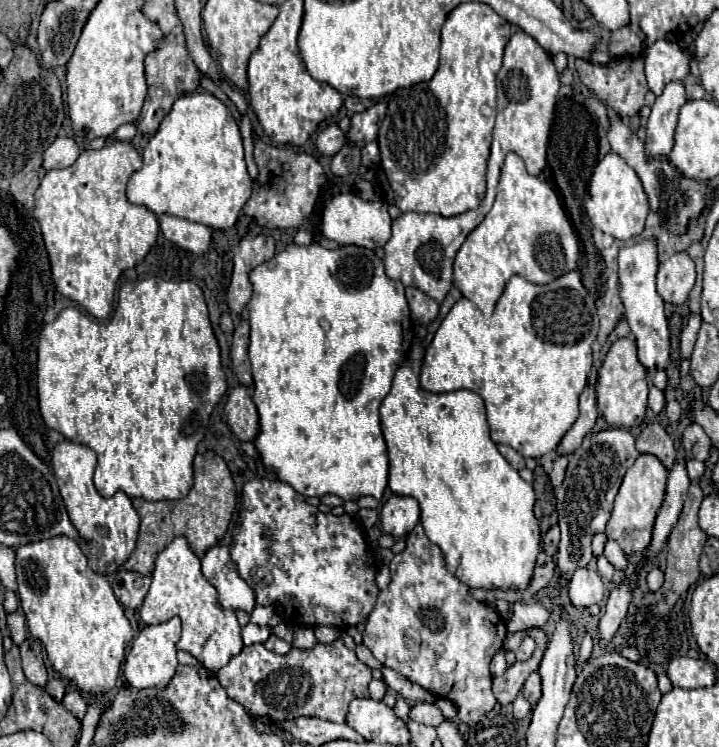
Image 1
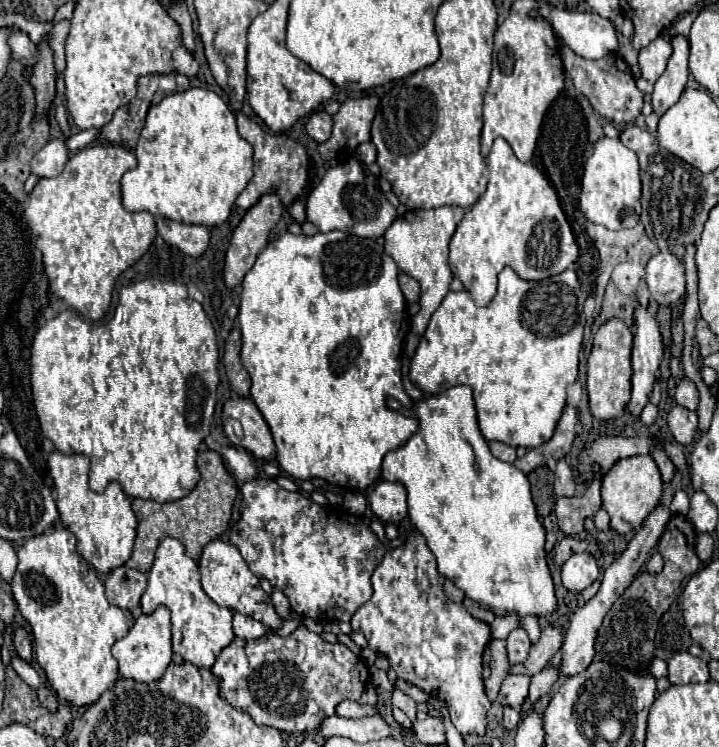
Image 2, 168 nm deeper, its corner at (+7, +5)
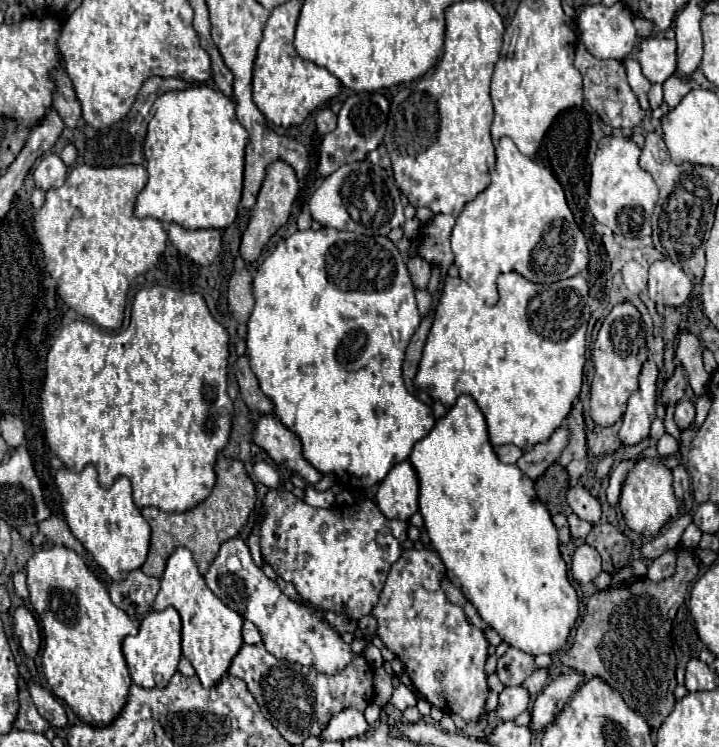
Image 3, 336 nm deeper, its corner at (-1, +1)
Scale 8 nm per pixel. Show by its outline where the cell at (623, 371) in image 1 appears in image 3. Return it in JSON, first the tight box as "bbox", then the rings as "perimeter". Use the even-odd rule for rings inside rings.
{"bbox":[591,304,647,426],"perimeter":[[[617,304],[603,320],[593,346],[595,376],[591,382],[591,418],[599,426],[611,426],[625,414],[627,400],[637,392],[637,378],[647,358],[647,340],[641,314],[633,304]]]}

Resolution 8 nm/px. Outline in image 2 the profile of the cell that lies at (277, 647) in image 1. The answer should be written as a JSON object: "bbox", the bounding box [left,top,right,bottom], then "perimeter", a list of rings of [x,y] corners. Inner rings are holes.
{"bbox":[233,614,267,640],"perimeter":[[[233,614],[233,632],[237,638],[245,638],[245,640],[253,640],[253,638],[261,638],[267,630],[259,620],[253,620],[245,614]]]}

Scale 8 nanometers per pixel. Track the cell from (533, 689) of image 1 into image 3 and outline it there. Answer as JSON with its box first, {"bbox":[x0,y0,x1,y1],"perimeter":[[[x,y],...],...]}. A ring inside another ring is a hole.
{"bbox":[495,686,531,720],"perimeter":[[[509,686],[499,694],[499,708],[495,714],[501,720],[515,720],[529,708],[529,700],[531,696],[523,686]]]}

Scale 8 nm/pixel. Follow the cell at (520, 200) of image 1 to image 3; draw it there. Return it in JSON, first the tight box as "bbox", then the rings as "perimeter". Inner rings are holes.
{"bbox":[451,138,589,306],"perimeter":[[[501,138],[499,146],[495,148],[495,154],[497,178],[473,202],[465,206],[465,210],[457,216],[457,224],[451,234],[451,248],[461,280],[467,282],[487,306],[495,306],[499,300],[497,278],[500,273],[519,272],[525,274],[529,282],[547,284],[583,272],[589,262],[587,238],[575,222],[567,206],[563,188],[553,176],[550,167],[523,156],[511,138]]]}

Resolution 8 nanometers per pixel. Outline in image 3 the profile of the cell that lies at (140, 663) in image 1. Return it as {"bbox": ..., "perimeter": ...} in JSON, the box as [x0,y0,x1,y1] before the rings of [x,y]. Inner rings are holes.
{"bbox":[123,608,181,688],"perimeter":[[[167,608],[163,612],[151,610],[135,636],[127,636],[123,640],[123,656],[127,660],[127,668],[131,678],[141,688],[165,688],[171,676],[177,672],[177,664],[181,658],[181,620],[175,608]]]}

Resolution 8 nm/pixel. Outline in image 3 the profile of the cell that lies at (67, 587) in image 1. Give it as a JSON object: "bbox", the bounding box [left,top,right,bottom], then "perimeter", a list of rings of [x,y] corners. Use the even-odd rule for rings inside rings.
{"bbox":[25,546,137,726],"perimeter":[[[45,546],[33,552],[25,568],[29,602],[35,608],[43,624],[45,648],[43,648],[43,672],[49,676],[49,686],[57,698],[61,698],[83,722],[93,726],[105,726],[117,718],[131,686],[131,676],[121,652],[121,642],[131,632],[137,632],[131,618],[117,608],[105,590],[105,586],[87,568],[85,558],[67,546]]]}

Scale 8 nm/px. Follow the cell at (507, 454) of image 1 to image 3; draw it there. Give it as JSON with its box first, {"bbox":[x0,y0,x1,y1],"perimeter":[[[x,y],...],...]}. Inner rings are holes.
{"bbox":[495,446,521,464],"perimeter":[[[497,446],[495,448],[495,454],[497,454],[497,458],[501,460],[501,462],[505,462],[505,464],[517,464],[517,460],[521,458],[521,448],[517,448],[517,446]]]}

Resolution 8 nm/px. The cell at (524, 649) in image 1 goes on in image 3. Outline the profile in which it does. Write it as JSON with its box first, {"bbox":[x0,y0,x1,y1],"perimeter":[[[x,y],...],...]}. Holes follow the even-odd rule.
{"bbox":[497,648,535,686],"perimeter":[[[509,648],[505,652],[505,656],[501,656],[497,662],[497,676],[501,678],[501,682],[505,686],[523,684],[523,680],[527,676],[531,676],[533,670],[535,670],[533,656],[523,650],[517,650],[517,648]]]}

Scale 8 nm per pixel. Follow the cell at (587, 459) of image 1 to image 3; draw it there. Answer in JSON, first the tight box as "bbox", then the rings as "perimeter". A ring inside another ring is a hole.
{"bbox":[657,434,679,458],"perimeter":[[[665,434],[665,436],[660,438],[657,442],[657,452],[659,452],[659,456],[661,456],[661,458],[675,456],[675,454],[679,452],[679,442],[677,442],[673,436]]]}

